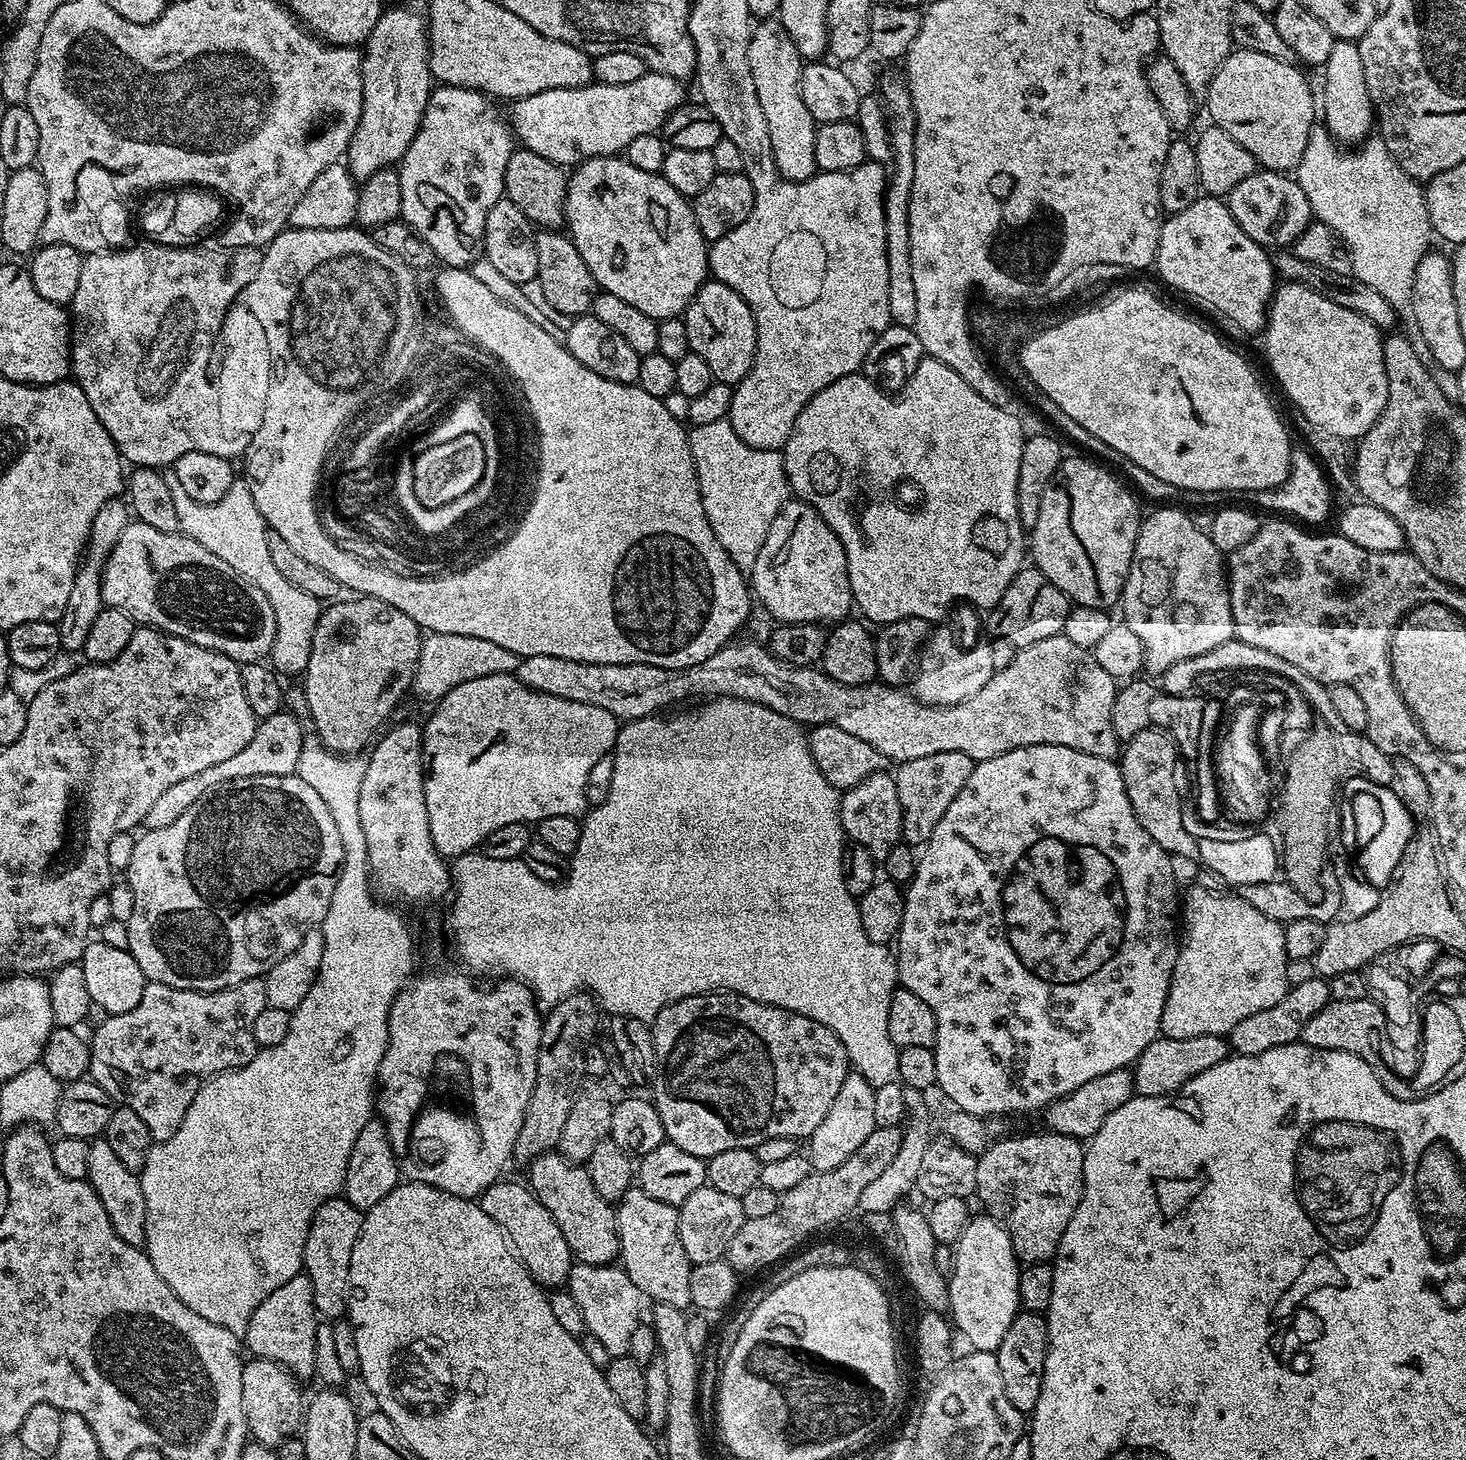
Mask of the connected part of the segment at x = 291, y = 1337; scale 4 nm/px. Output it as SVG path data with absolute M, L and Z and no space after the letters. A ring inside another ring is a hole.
M301 1274L278 1286L278 1290L274 1290L274 1294L270 1294L270 1298L266 1298L262 1306L258 1306L258 1310L254 1310L247 1330L242 1334L242 1340L247 1351L248 1348L252 1351L253 1357L273 1360L296 1378L311 1377L316 1371L314 1338L317 1323L318 1313L314 1306L312 1283L308 1275Z

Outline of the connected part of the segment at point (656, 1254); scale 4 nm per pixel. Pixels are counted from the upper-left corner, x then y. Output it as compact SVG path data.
M639 1186L628 1192L615 1205L616 1225L620 1235L619 1263L625 1274L649 1301L687 1309L691 1305L690 1274L693 1264L686 1258L682 1238L678 1238L677 1205L650 1198Z

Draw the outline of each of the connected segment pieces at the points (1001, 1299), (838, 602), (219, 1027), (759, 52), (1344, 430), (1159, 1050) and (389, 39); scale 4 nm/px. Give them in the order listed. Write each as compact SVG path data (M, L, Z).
M987 1214L973 1215L954 1245L954 1274L948 1281L948 1312L955 1331L968 1339L967 1347L978 1352L995 1352L1010 1322L1020 1308L1018 1278L1021 1263L1010 1242L1010 1234Z
M799 498L785 500L778 518L770 522L758 562L750 570L750 588L759 607L761 604L780 624L824 626L827 620L843 621L854 608L846 550L818 510Z
M260 978L213 992L145 983L142 1002L138 1002L134 1010L126 1010L126 1014L105 1015L96 1033L90 1036L88 1076L102 1086L117 1105L134 1110L134 1114L146 1122L146 1130L150 1130L153 1141L168 1140L178 1126L182 1126L182 1118L186 1118L186 1110L190 1110L190 1102L194 1102L194 1094L198 1094L203 1081L211 1080L219 1072L246 1066L246 1062L255 1058L258 1045L254 1038L254 1021L266 1007L266 986Z
M769 18L753 27L748 57L758 103L762 106L762 114L766 114L766 130L770 130L772 163L785 180L809 180L818 171L814 162L814 138L818 125L806 102L802 102L800 75L804 64L798 46L794 46L779 19Z
M1284 282L1272 294L1268 322L1262 339L1264 352L1268 355L1268 364L1272 367L1277 382L1284 387L1285 394L1296 403L1303 419L1351 442L1364 436L1370 426L1378 422L1386 406L1388 393L1384 336L1381 329L1374 327L1366 318L1354 314L1354 310L1346 310L1346 306L1338 306L1338 302L1330 298L1322 298L1322 294L1314 294L1314 290L1306 286Z
M1157 1036L1136 1060L1131 1069L1137 1096L1170 1096L1182 1087L1190 1078L1218 1066L1218 1062L1228 1059L1230 1045L1223 1036L1199 1036L1198 1038L1170 1038Z
M388 8L381 11L374 30L362 45L360 73L362 74L362 114L358 126L348 143L346 163L357 181L369 180L376 172L384 168L399 165L406 154L410 142L420 129L428 99L432 96L434 81L428 65L430 55L430 33L427 19L412 8Z

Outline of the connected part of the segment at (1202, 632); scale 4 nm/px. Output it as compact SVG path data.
M1160 508L1143 517L1130 574L1124 583L1123 608L1123 623L1128 624L1142 641L1144 668L1156 674L1170 670L1170 666L1186 658L1198 658L1198 654L1206 654L1216 646L1230 642L1236 634L1225 557L1216 549L1207 531L1176 508Z

